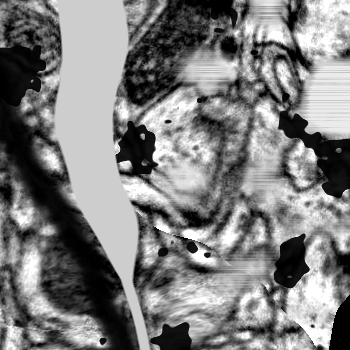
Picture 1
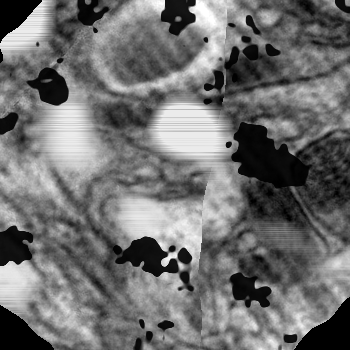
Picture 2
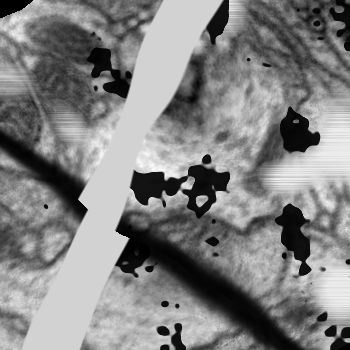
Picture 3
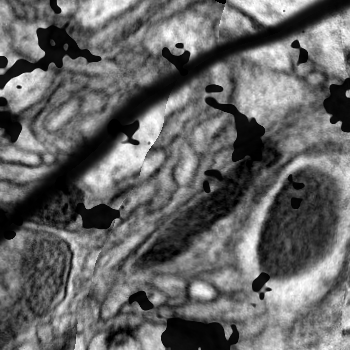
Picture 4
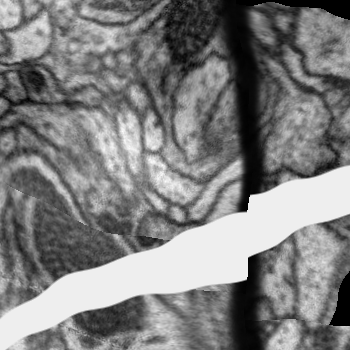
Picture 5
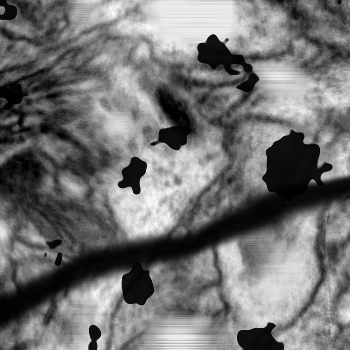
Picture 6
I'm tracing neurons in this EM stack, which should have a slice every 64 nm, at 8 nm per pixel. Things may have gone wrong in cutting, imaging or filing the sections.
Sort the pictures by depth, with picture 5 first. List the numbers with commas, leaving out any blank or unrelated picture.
5, 1, 4, 2, 6, 3

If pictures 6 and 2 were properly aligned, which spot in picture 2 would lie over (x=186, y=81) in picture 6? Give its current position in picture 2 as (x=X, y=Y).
(x=90, y=277)

